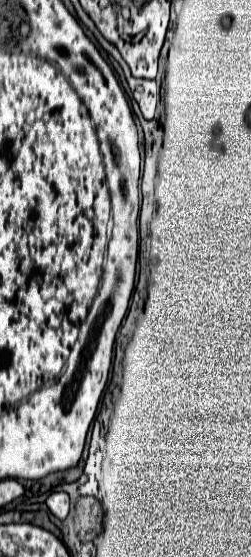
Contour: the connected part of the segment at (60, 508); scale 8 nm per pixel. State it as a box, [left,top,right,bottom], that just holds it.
[47,491,69,519]

